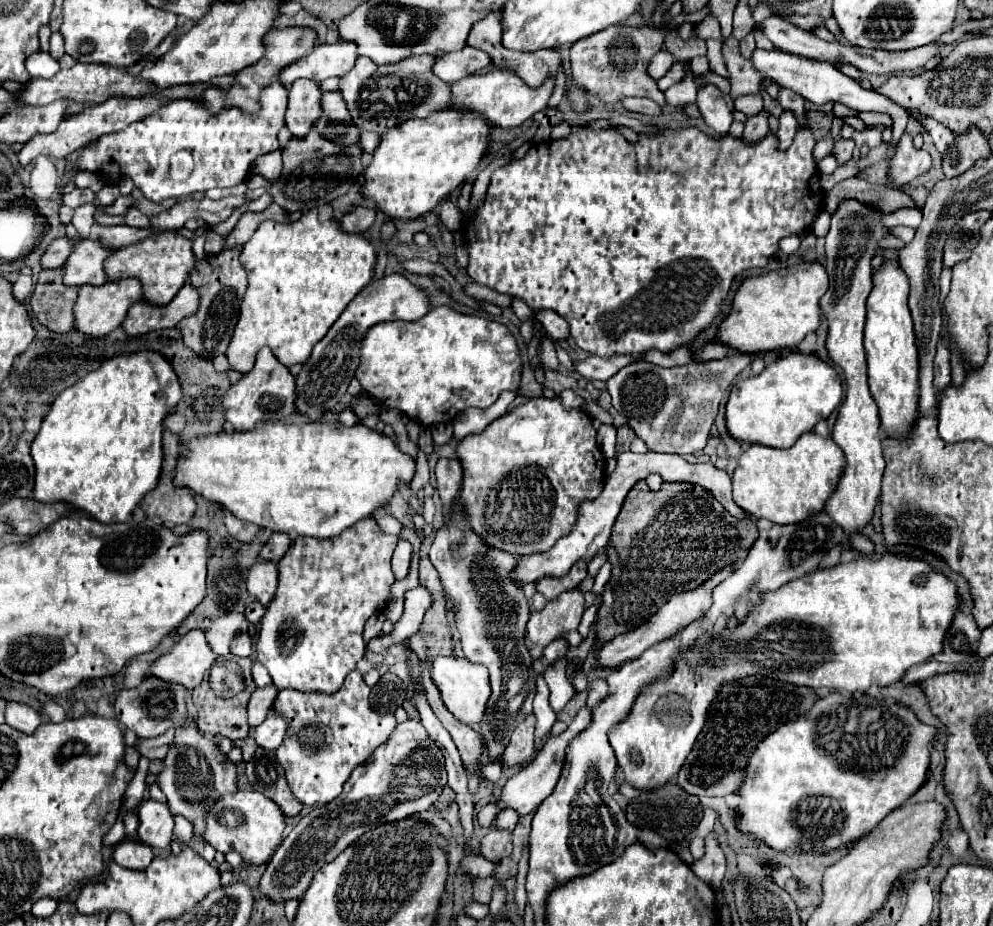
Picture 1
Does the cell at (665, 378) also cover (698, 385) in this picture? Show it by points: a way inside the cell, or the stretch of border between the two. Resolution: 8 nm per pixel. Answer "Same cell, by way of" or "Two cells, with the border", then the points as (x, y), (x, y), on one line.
Same cell, by way of (680, 386)

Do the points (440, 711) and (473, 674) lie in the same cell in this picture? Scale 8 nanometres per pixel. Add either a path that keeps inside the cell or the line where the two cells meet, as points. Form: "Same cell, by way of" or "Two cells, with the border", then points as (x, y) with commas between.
Two cells, with the border (430, 668), (432, 681), (438, 687), (440, 697), (446, 709), (458, 721), (478, 729)

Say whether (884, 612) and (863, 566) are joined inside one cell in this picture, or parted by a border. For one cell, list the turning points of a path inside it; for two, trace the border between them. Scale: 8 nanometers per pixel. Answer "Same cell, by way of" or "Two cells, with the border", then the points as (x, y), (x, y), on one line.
Same cell, by way of (875, 579)

